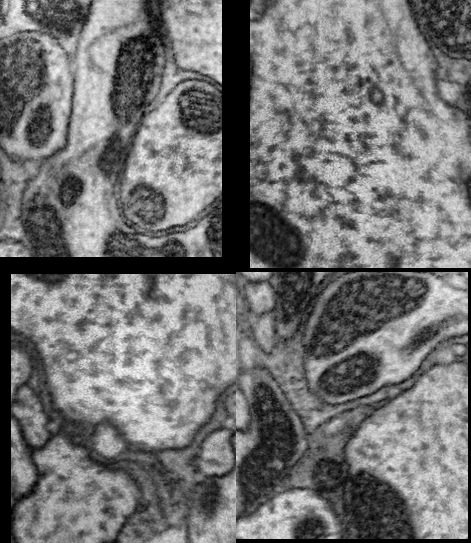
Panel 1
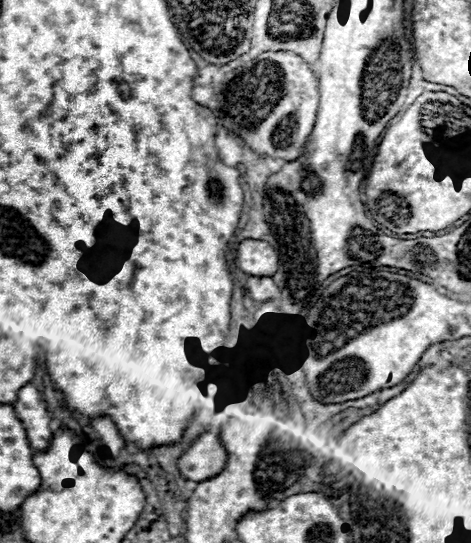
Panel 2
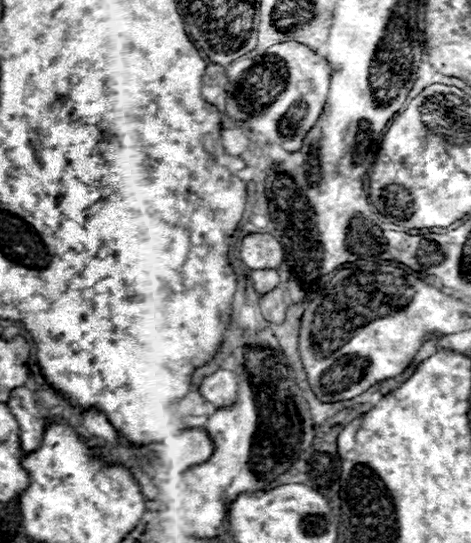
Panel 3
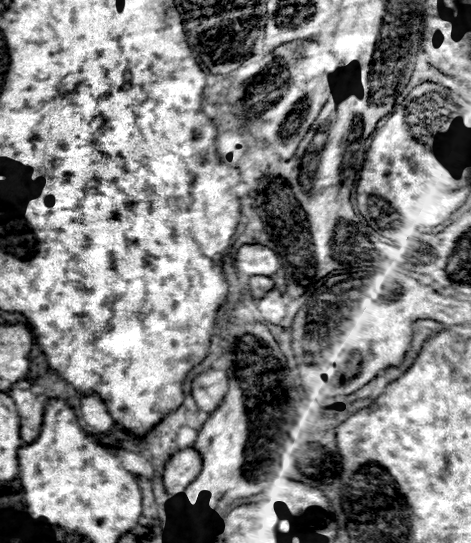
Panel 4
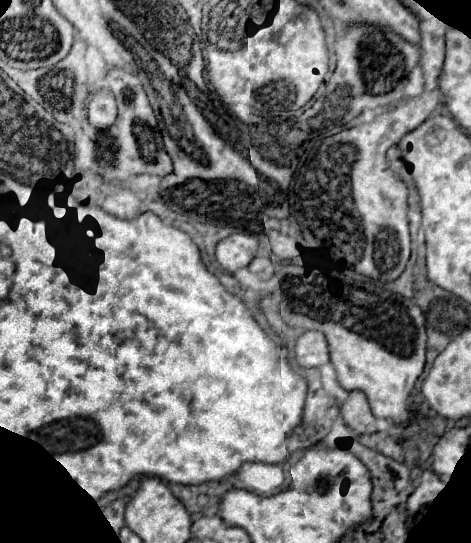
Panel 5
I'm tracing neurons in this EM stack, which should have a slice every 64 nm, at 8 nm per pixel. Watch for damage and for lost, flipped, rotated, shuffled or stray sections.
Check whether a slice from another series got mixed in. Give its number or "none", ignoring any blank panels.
none

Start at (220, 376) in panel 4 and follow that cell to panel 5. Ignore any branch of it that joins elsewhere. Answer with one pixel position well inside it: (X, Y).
(312, 348)

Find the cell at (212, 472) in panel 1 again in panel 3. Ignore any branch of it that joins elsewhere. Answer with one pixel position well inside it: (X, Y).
(192, 448)

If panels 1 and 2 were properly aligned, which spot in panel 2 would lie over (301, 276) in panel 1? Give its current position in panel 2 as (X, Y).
(306, 277)

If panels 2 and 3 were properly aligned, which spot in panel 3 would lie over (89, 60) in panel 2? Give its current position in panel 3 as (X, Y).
(98, 70)

